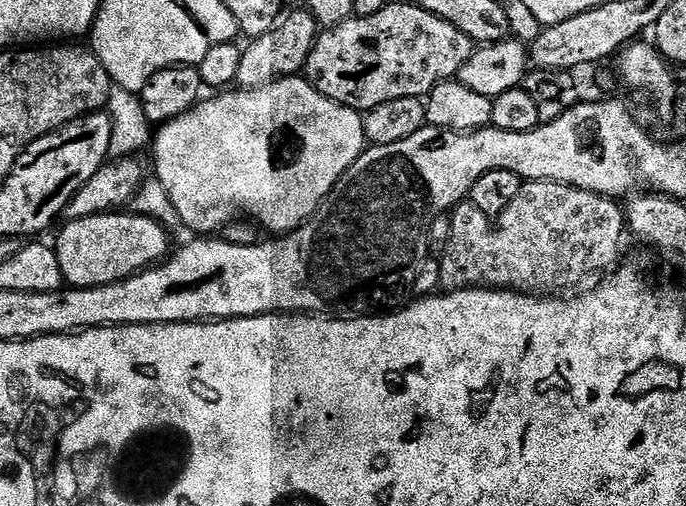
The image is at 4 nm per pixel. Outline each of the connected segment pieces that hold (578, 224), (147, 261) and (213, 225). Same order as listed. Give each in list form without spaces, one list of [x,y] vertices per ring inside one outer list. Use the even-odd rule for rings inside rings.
[[[553,180],[525,182],[522,190],[518,190],[518,198],[514,198],[514,202],[510,202],[510,206],[506,206],[506,210],[502,210],[502,214],[493,220],[478,218],[476,207],[471,202],[458,204],[451,209],[450,238],[439,257],[440,269],[442,270],[440,288],[450,292],[456,292],[460,288],[502,288],[510,292],[527,292],[534,296],[556,296],[567,293],[564,292],[567,288],[578,287],[587,276],[592,276],[595,272],[607,273],[621,263],[620,243],[623,242],[624,236],[626,237],[626,212],[621,205],[619,208],[616,204],[619,203],[615,199],[599,196],[590,190],[582,190],[569,184],[556,184]]]
[[[117,210],[102,216],[87,216],[65,223],[60,237],[54,240],[54,247],[58,266],[71,287],[97,288],[113,284],[159,264],[169,255],[169,233],[164,225],[151,220],[149,216],[123,216],[124,214]]]
[[[303,75],[285,76],[284,79],[276,80],[273,84],[267,84],[261,88],[224,90],[213,96],[216,96],[213,100],[205,99],[176,120],[169,120],[168,123],[159,125],[155,129],[154,139],[150,144],[150,153],[152,152],[153,158],[156,159],[155,179],[159,180],[166,194],[170,194],[170,202],[174,202],[174,210],[178,210],[181,225],[185,229],[188,227],[192,234],[219,233],[237,218],[251,218],[261,229],[269,228],[272,231],[269,233],[272,234],[292,232],[319,210],[321,202],[328,197],[330,190],[338,182],[338,178],[342,178],[342,174],[346,174],[348,167],[364,153],[366,141],[363,115],[355,108],[347,108],[345,104],[326,98]]]

